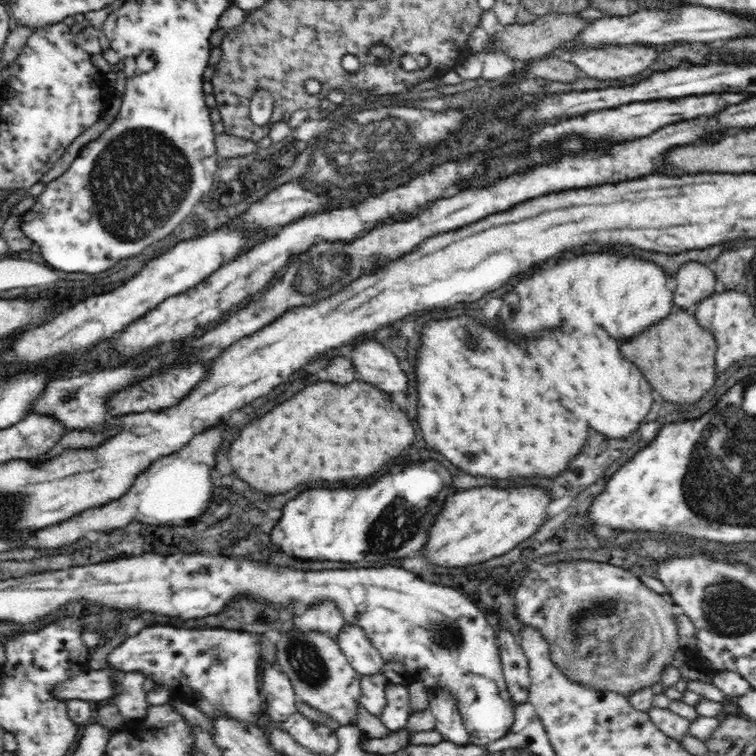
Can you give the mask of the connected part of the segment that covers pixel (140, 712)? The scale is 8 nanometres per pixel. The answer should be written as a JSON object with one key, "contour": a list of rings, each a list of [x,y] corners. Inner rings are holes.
{"contour":[[[121,672],[118,674],[121,691],[112,697],[112,702],[128,722],[143,719],[149,709],[146,692],[143,689],[147,678],[139,672]]]}

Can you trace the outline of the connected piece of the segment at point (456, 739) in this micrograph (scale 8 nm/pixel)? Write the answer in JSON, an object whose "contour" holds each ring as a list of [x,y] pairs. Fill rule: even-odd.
{"contour":[[[428,689],[427,708],[434,713],[437,721],[436,731],[444,741],[458,745],[469,742],[469,734],[457,709],[457,702],[447,690]]]}

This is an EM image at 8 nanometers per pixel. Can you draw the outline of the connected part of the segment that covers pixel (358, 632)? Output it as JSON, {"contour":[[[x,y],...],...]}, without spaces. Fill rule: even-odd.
{"contour":[[[344,624],[336,642],[352,668],[361,675],[370,676],[384,668],[385,660],[359,626]]]}

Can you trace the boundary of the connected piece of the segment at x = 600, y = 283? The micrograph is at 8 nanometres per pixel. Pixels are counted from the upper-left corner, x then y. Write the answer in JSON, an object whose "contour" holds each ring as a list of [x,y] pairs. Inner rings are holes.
{"contour":[[[588,254],[562,260],[522,280],[504,296],[500,320],[506,330],[530,338],[534,334],[546,336],[568,326],[576,328],[578,316],[590,314],[594,324],[604,328],[612,338],[622,340],[644,332],[676,309],[671,279],[654,262],[618,254]]]}

